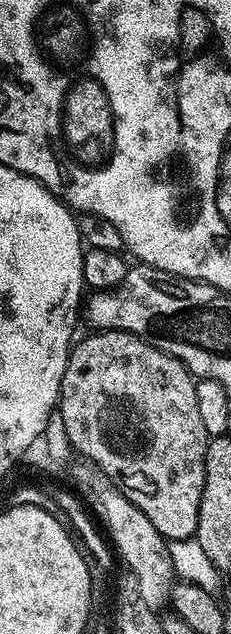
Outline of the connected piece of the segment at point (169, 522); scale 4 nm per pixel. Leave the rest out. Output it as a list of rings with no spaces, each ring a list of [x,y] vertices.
[[[106,329],[103,331],[92,331],[89,337],[84,337],[73,344],[66,363],[66,371],[62,375],[62,387],[60,388],[60,399],[58,412],[62,415],[62,423],[66,423],[66,435],[70,439],[73,450],[79,452],[81,458],[87,459],[100,472],[107,475],[114,485],[154,523],[154,527],[168,541],[187,541],[195,538],[198,527],[198,507],[202,503],[202,491],[204,490],[204,476],[206,475],[206,447],[210,440],[206,427],[202,427],[202,414],[198,411],[198,395],[196,394],[196,381],[188,368],[172,357],[169,353],[163,353],[156,349],[143,337],[136,337],[124,329]]]

